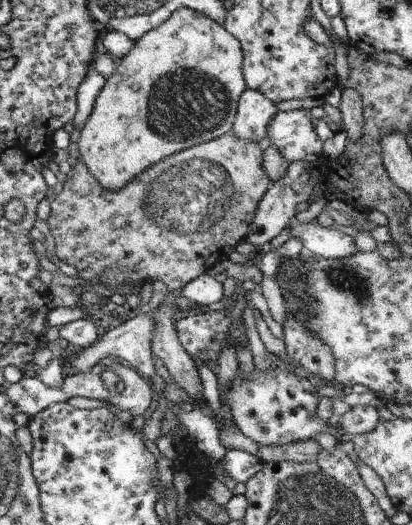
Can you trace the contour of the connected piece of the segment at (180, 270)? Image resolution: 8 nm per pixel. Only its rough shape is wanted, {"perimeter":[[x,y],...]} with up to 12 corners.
{"perimeter":[[264,144],[173,153],[117,192],[79,161],[48,224],[92,284],[182,289],[246,239]]}

